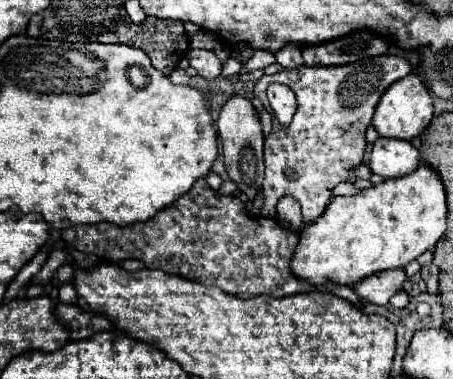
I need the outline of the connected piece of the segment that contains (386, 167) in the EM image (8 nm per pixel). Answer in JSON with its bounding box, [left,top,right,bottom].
[370,138,420,178]

